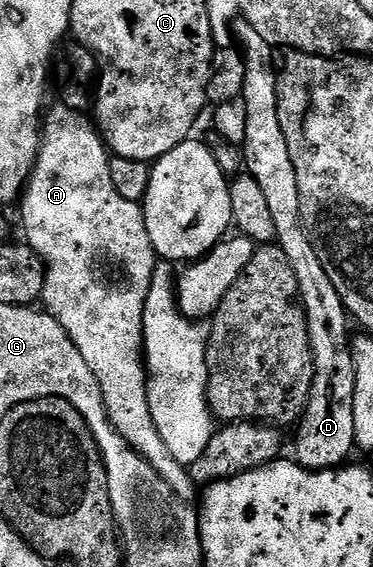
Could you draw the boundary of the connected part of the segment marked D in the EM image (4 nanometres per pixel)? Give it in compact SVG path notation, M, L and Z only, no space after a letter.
M241 18L234 22L234 39L243 59L246 61L244 86L241 100L248 106L248 134L244 145L244 168L256 182L268 201L268 212L277 228L276 244L290 259L296 274L298 295L302 309L306 311L306 325L310 339L310 353L314 355L314 381L310 401L297 425L297 463L311 470L336 468L347 463L354 443L354 395L356 394L356 366L352 351L351 317L348 315L324 262L316 254L300 214L300 190L296 186L296 170L288 154L288 142L284 142L284 130L280 130L278 109L278 74L275 49L248 21Z

